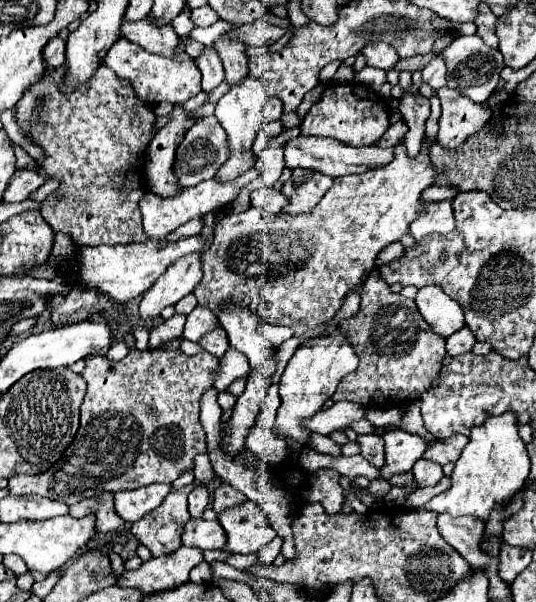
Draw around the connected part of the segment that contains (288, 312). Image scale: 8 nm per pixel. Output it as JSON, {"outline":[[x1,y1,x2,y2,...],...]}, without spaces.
{"outline":[[424,137,416,157,408,157,404,139,400,139,398,145,394,145,394,157,390,163,374,167,366,173,336,177,330,191,326,191,320,203,308,213,266,215,262,209,250,207,242,213,224,215,224,219,220,219,214,227,210,247,202,251,204,277,194,291,198,303,208,303,208,307,214,311,218,303,234,299,236,303,244,303,256,311,262,321,286,325,294,329,296,335,330,321,338,313,346,293,356,289,374,269,376,253,408,233,410,223,418,219,420,193,422,189,434,185,436,175,438,171,430,163,428,139]]}

